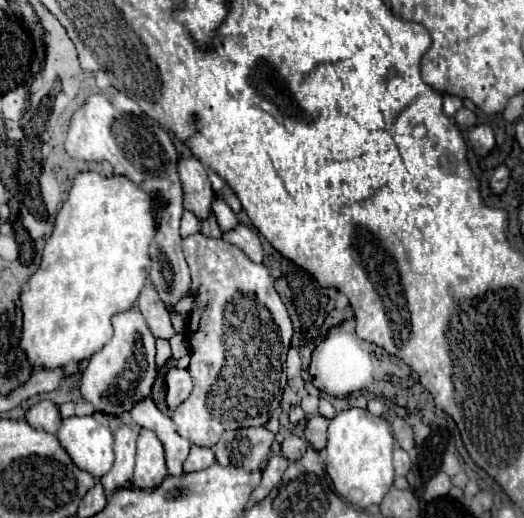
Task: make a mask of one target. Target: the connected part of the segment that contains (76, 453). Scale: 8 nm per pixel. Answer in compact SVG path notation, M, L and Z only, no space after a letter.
M71 416L61 422L61 430L57 432L57 438L61 446L67 450L67 454L81 466L81 470L89 470L97 480L111 470L115 462L113 454L113 434L109 430L109 424L101 416Z

